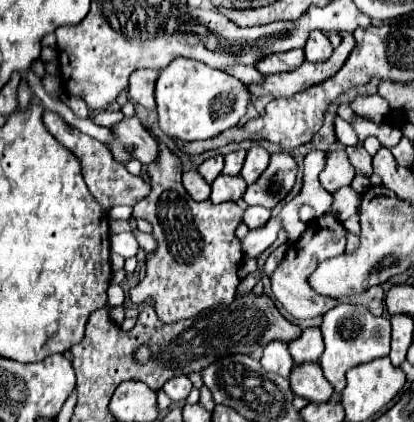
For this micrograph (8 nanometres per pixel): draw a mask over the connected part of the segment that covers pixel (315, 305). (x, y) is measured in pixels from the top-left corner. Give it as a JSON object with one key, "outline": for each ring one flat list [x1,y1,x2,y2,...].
{"outline":[[325,213,321,219,311,221,309,227,305,229,303,237,299,241,295,241,293,245,289,245,289,249,285,253,285,259,281,261,281,265,269,277,273,295,277,297,277,301,297,319,319,317,319,315,325,315,335,305,339,305,341,299,315,295,315,291,311,291,307,287,307,275,311,271,315,271,317,263,321,263,325,259,331,259,331,257,337,257,343,251,345,251,345,227,337,221,337,217,333,213]]}

